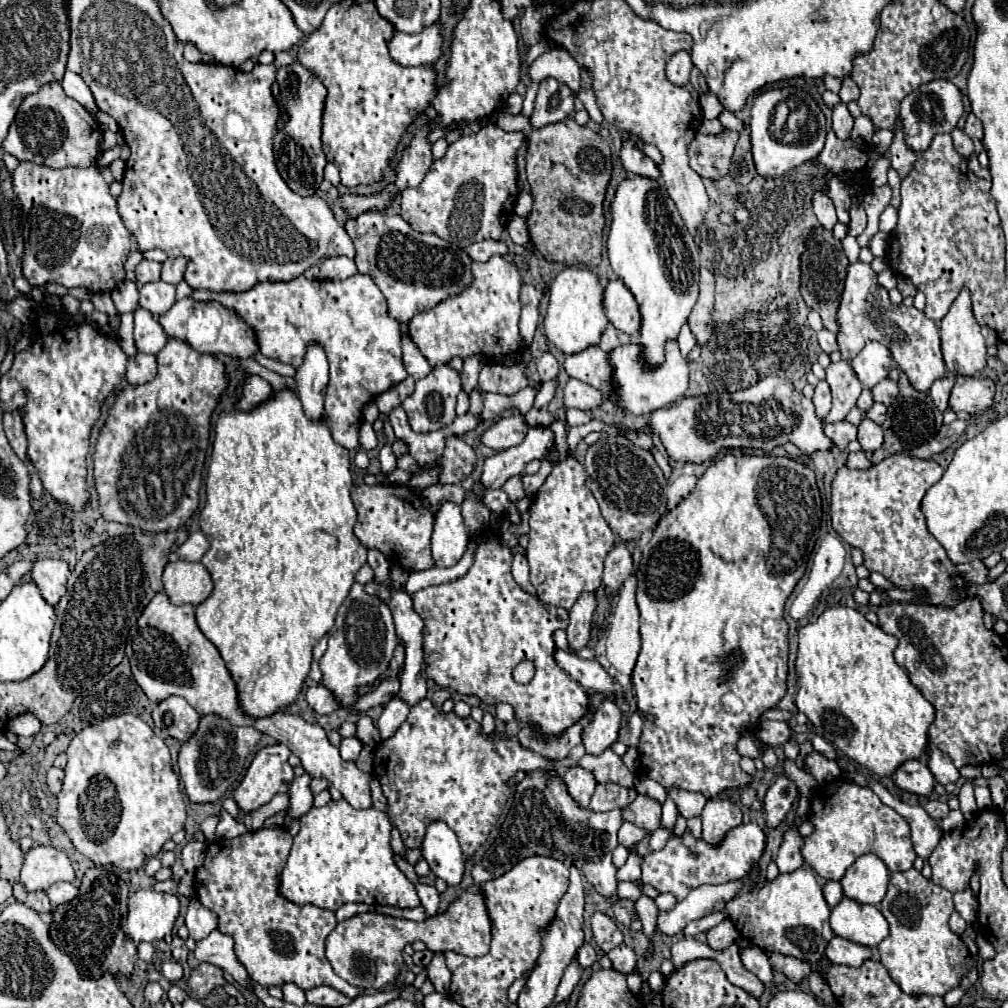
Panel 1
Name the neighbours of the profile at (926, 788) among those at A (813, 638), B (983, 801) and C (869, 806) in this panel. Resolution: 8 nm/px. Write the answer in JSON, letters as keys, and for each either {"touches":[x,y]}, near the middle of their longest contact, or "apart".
{"A":{"touches":[904,762]},"B":"apart","C":"apart"}

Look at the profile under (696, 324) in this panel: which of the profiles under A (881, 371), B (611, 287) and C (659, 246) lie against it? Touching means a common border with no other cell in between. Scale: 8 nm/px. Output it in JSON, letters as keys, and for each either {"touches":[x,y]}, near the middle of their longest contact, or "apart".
{"A":"apart","B":"apart","C":{"touches":[697,295]}}

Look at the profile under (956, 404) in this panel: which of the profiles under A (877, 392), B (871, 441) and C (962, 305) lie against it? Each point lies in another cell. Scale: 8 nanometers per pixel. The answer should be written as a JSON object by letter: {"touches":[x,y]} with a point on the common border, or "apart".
{"A":"apart","B":"apart","C":{"touches":[968,375]}}

